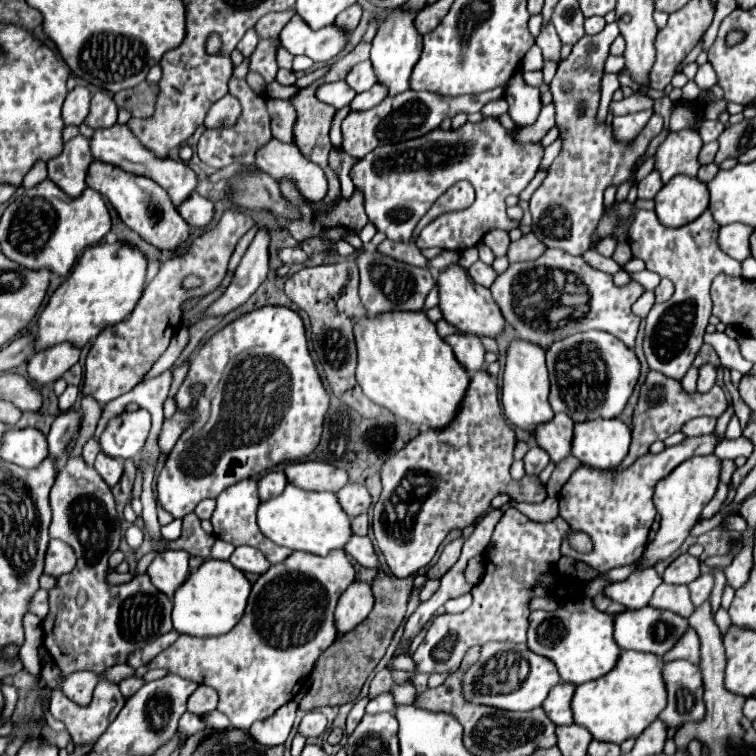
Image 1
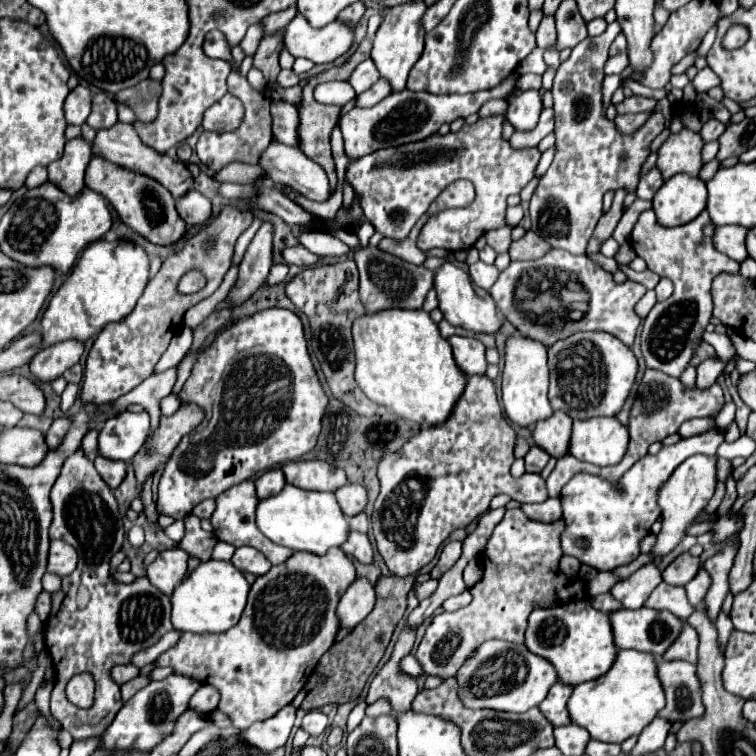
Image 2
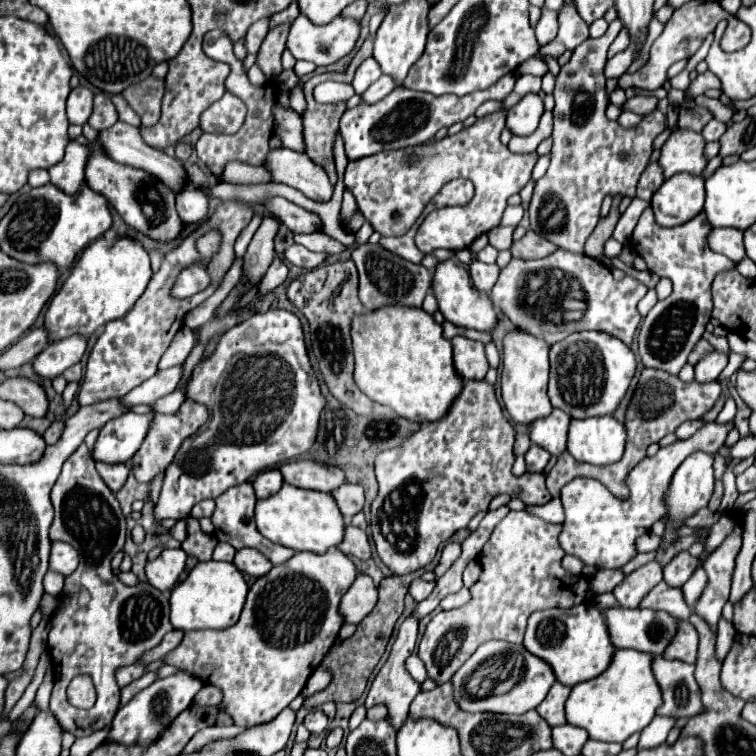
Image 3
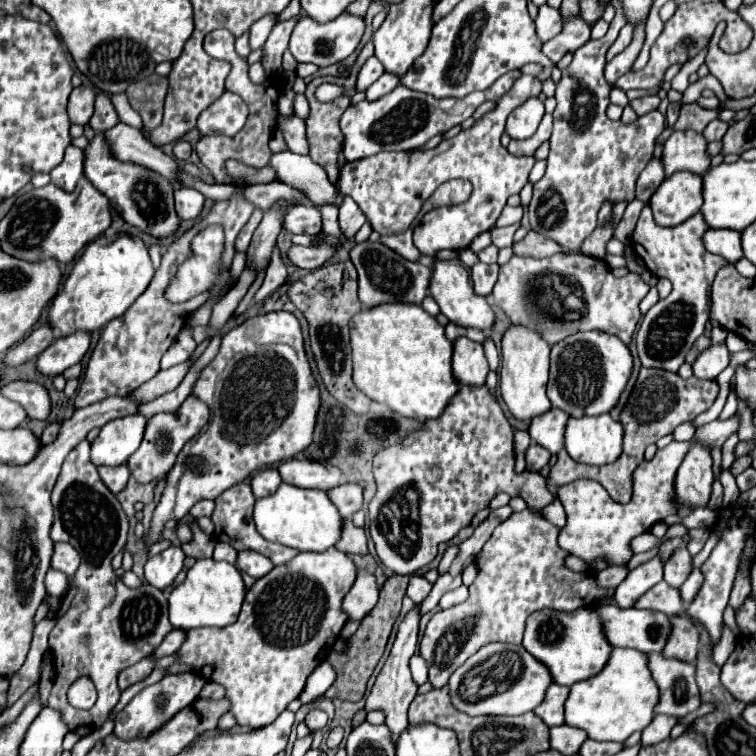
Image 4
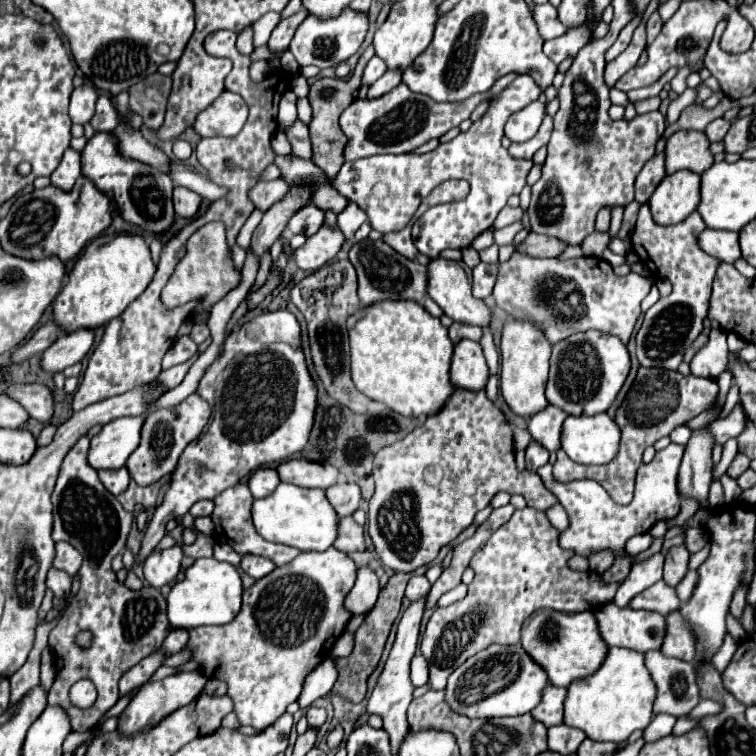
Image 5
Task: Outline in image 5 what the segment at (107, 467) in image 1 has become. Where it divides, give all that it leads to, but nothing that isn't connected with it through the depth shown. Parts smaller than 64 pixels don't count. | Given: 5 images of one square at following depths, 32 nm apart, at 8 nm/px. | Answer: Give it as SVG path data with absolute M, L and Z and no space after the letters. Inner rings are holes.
M120 468L116 472L100 472L100 482L104 484L104 488L110 494L118 496L118 494L122 494L128 488L130 476L128 476L128 470L126 468Z

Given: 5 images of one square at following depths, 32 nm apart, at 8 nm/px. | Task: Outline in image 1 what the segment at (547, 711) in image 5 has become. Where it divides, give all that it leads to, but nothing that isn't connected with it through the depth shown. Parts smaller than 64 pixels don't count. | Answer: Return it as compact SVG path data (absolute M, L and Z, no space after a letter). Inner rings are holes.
M556 684L548 698L542 702L542 710L546 712L546 716L556 724L556 726L562 726L562 724L572 724L572 710L570 710L570 700L572 700L572 692L574 692L576 686L572 684Z

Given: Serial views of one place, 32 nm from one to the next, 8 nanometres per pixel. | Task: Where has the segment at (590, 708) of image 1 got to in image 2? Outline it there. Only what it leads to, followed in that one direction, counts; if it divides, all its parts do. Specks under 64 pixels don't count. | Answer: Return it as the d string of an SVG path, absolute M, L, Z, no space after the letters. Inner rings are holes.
M618 650L612 668L596 680L574 686L568 700L572 724L586 728L594 740L618 744L640 734L656 718L660 708L664 708L664 690L660 688L660 680L656 680L656 658L636 650Z

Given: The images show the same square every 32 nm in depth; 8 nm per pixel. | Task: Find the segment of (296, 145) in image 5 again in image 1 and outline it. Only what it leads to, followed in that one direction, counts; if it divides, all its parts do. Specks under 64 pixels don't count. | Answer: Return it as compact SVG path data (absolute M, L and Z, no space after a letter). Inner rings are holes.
M268 100L268 110L272 116L272 136L286 144L294 142L294 124L296 124L296 110L286 100Z

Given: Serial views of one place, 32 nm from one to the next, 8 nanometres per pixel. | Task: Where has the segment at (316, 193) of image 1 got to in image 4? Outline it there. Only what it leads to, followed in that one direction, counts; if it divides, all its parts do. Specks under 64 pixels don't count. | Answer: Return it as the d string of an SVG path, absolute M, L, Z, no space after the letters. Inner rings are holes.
M278 152L272 156L270 164L278 172L278 180L292 188L302 190L314 206L342 206L344 198L336 192L336 186L328 180L324 168L314 164L310 156L296 156L294 152Z

